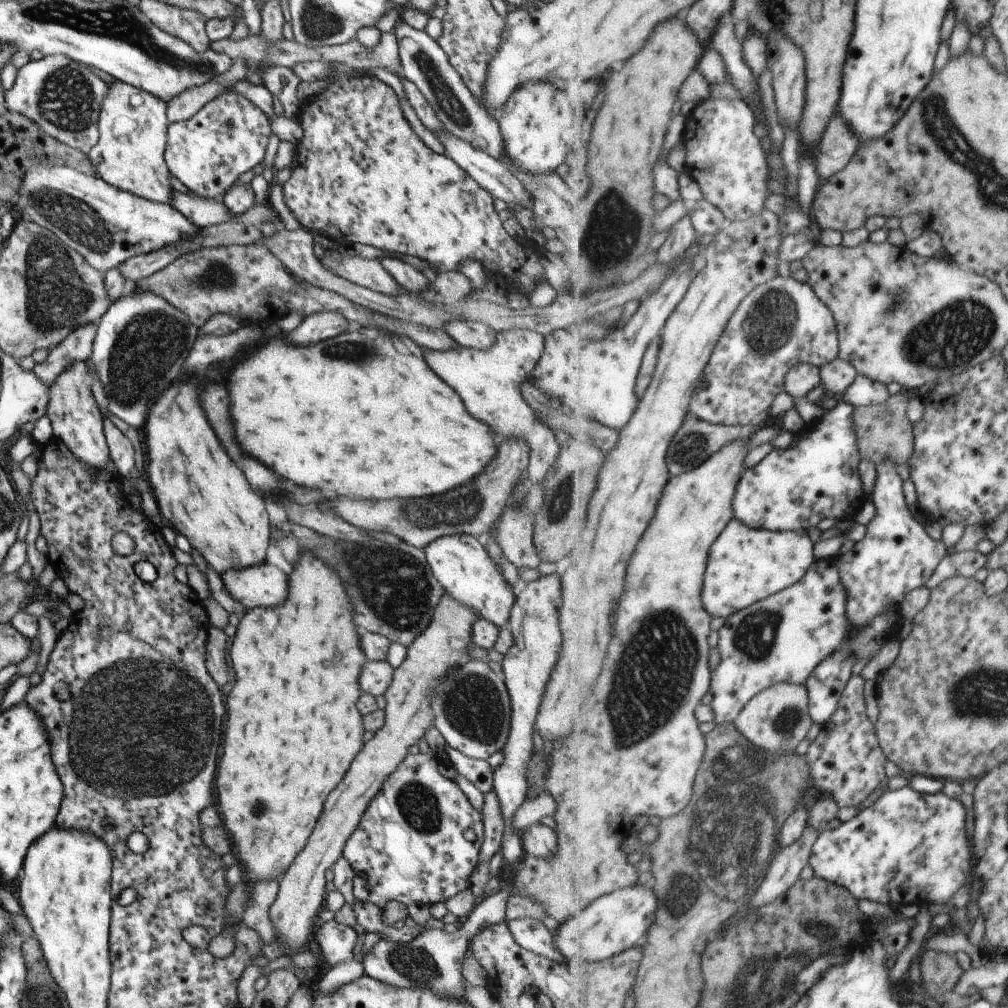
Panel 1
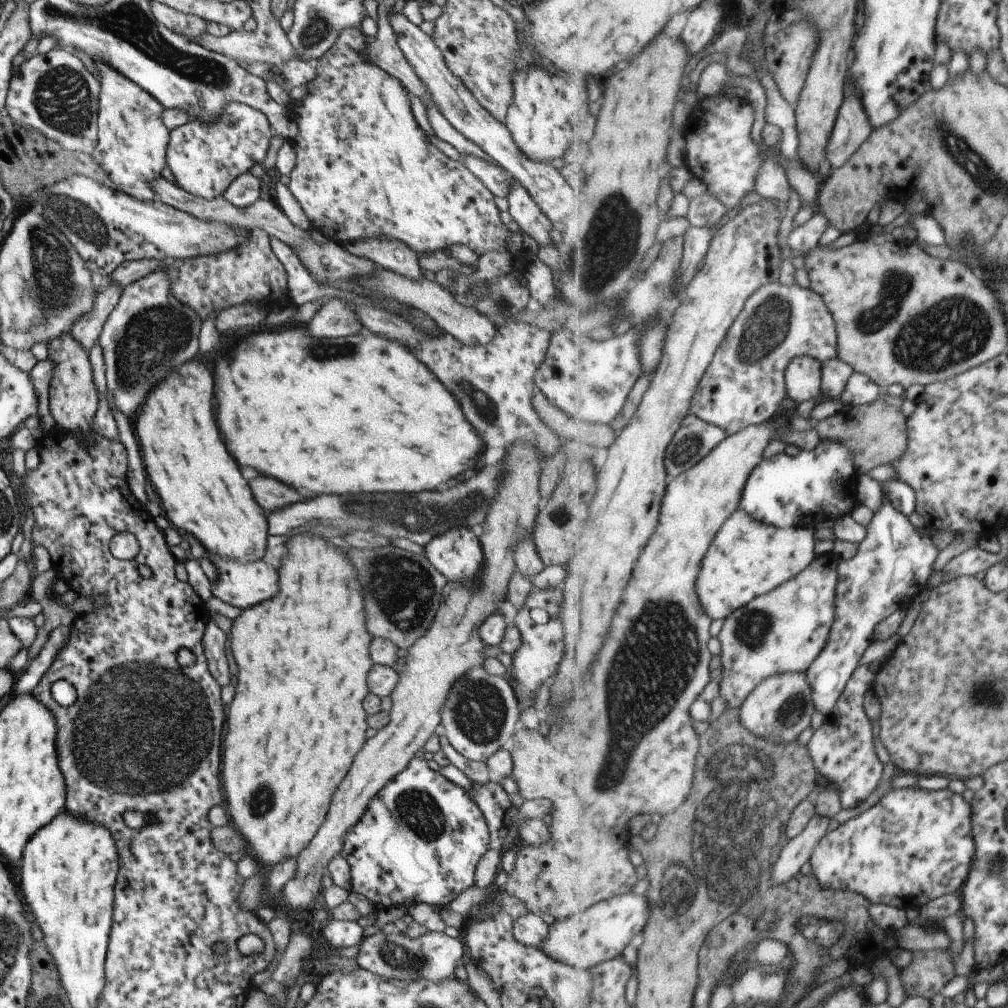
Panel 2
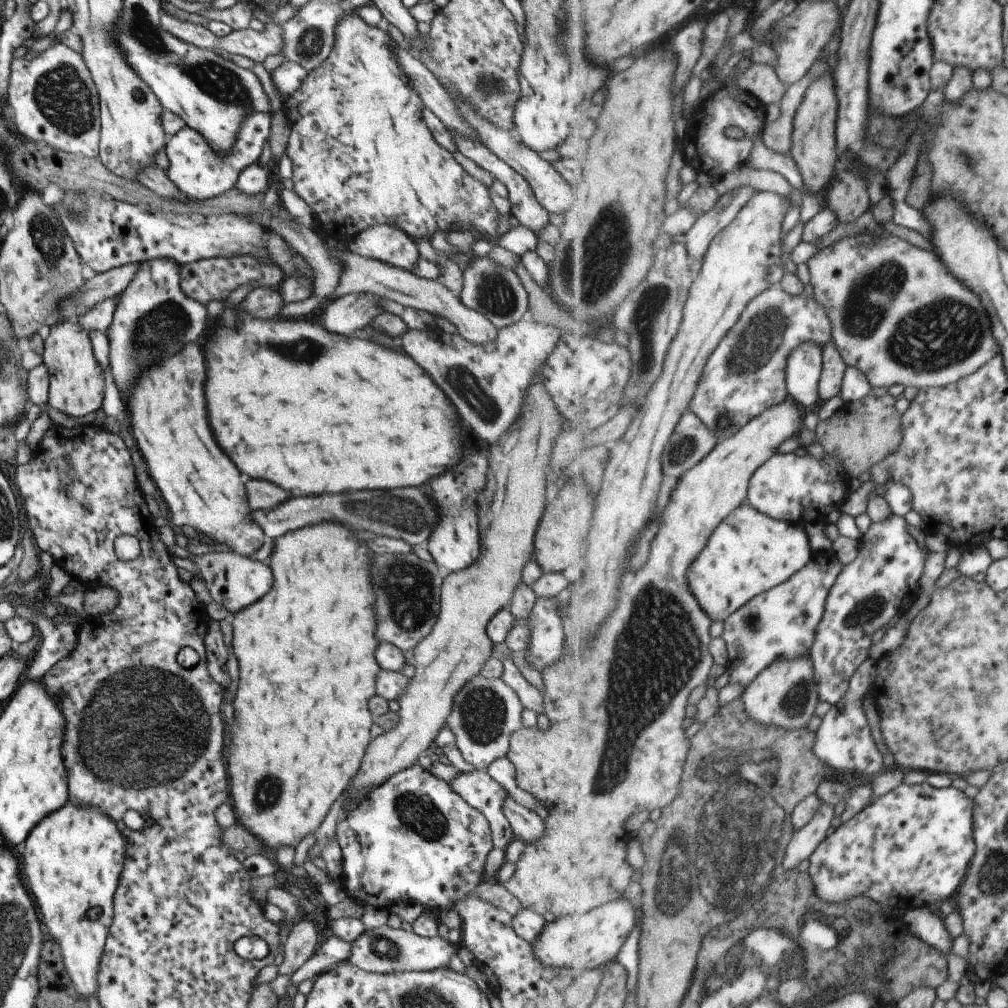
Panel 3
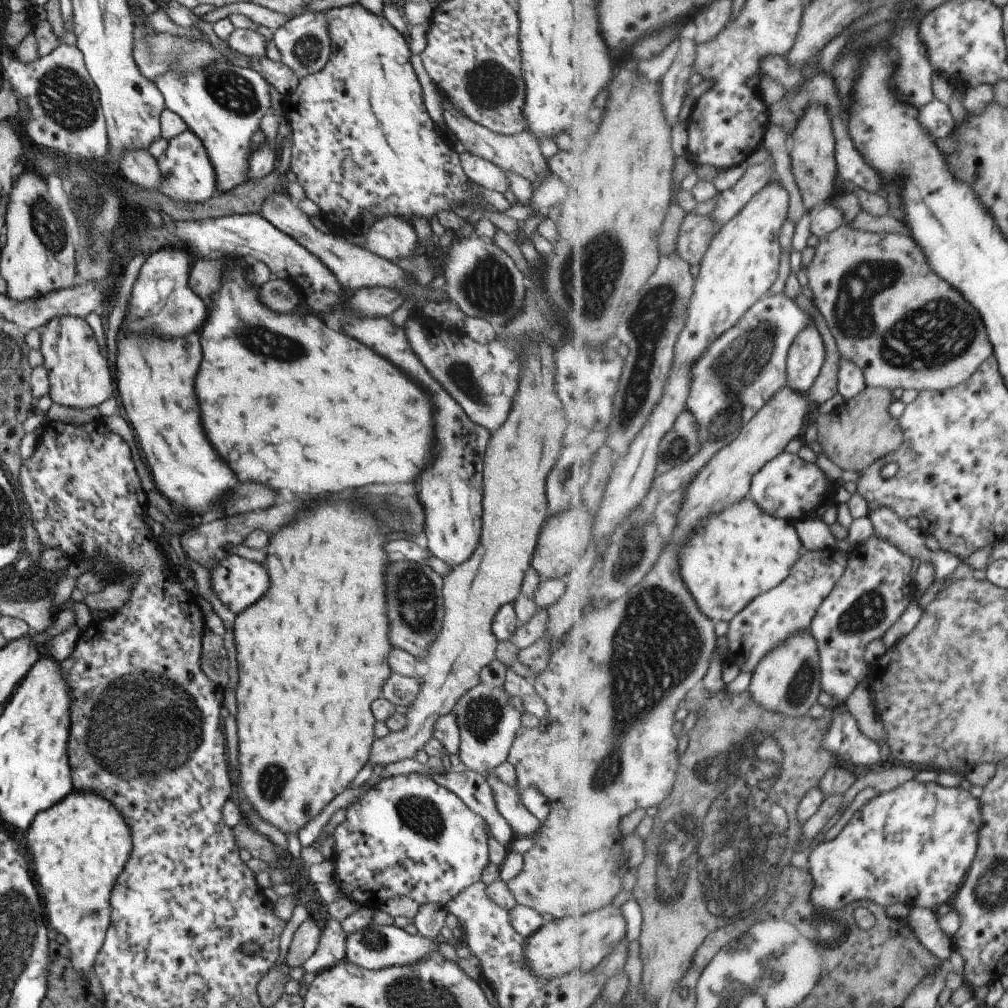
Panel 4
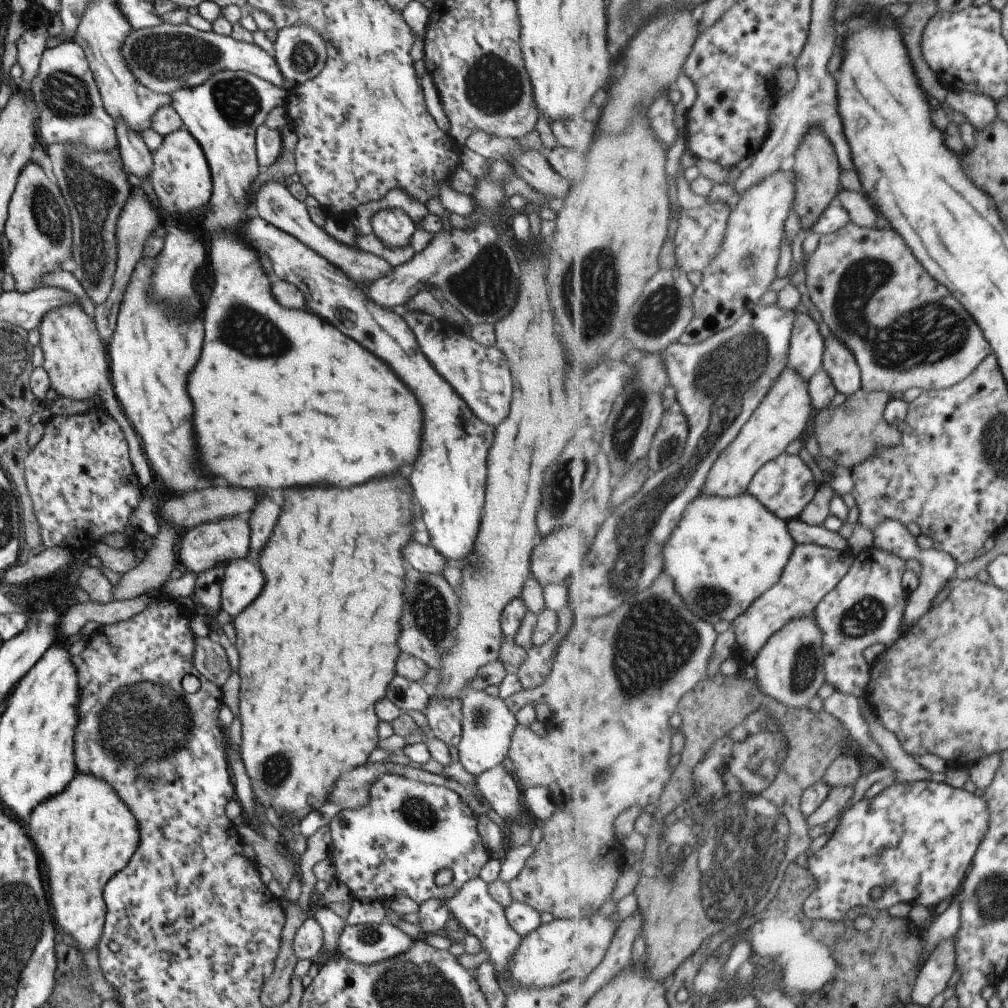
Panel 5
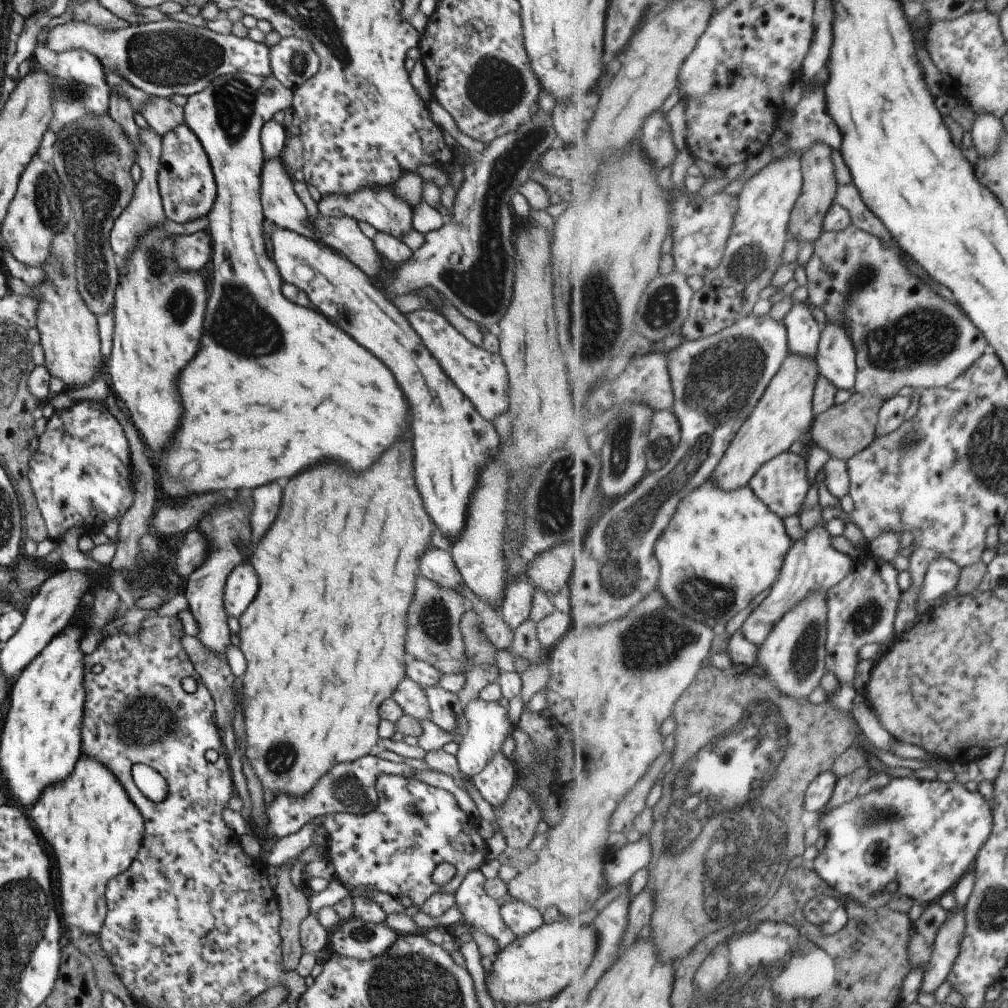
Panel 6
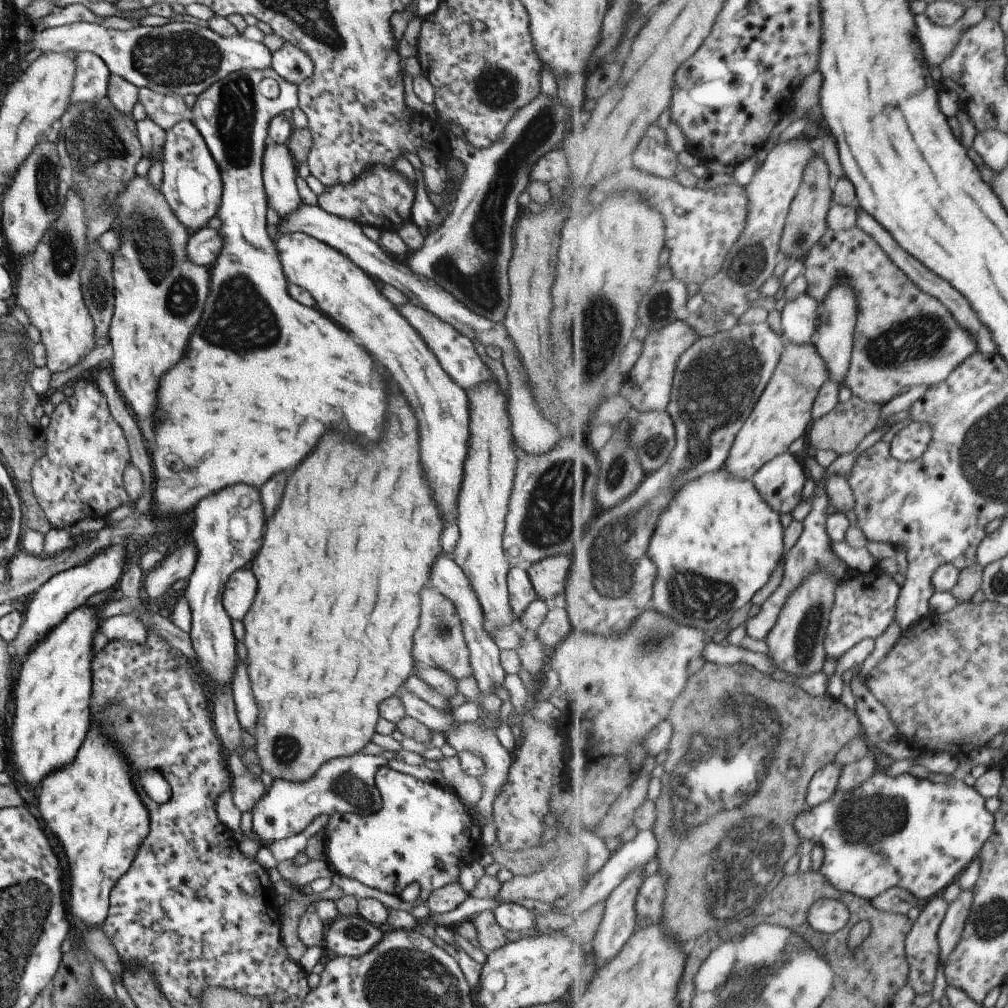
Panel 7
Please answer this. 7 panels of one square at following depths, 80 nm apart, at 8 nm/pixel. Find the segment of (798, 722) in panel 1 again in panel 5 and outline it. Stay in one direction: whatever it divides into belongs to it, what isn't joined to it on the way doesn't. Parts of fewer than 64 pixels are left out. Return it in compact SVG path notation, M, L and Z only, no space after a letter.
M816 615L791 619L754 658L758 683L765 694L787 706L806 707L825 684L824 632Z

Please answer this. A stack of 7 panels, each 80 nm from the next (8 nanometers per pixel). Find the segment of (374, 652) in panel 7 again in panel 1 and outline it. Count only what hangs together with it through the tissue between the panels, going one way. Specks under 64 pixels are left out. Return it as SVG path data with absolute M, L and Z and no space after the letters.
M301 552L299 560L293 564L293 570L287 576L287 584L289 584L287 598L279 606L246 609L239 617L238 623L233 625L229 631L233 635L231 648L229 648L229 654L231 654L229 660L235 670L235 682L225 700L225 738L223 738L223 752L217 764L217 778L215 778L217 808L221 814L220 820L223 820L223 826L227 826L227 832L233 838L233 846L239 852L239 862L243 862L243 870L247 870L247 878L257 881L263 878L275 878L279 874L281 876L295 856L301 852L321 814L321 806L327 794L337 786L337 782L349 768L349 762L361 750L361 744L364 743L366 737L361 714L357 712L355 702L362 693L359 692L360 686L357 686L357 678L359 678L361 666L367 660L365 660L366 656L363 656L364 652L361 652L355 624L351 622L353 606L341 586L341 580L333 572L333 568L329 568L329 564L317 560L309 552Z

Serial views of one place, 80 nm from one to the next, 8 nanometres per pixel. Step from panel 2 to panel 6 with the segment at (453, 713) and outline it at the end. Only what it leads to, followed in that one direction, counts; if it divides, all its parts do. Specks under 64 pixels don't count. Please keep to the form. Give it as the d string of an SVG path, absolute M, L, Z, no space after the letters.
M479 698L475 701L463 703L463 713L468 722L465 735L458 743L455 754L458 769L465 777L469 779L482 772L489 759L492 759L493 753L500 751L501 743L505 738L508 728L512 728L507 721L506 708L502 708L495 702L485 703Z

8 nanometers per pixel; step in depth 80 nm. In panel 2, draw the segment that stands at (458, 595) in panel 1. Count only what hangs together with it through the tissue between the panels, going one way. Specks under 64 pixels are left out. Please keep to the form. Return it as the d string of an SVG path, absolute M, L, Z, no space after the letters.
M465 524L463 527L450 528L441 534L436 534L423 548L427 560L447 581L461 583L462 585L476 583L476 576L480 575L480 568L484 563L477 531L465 527Z

